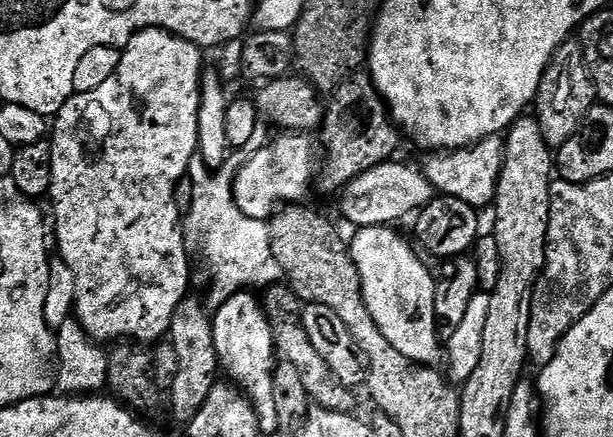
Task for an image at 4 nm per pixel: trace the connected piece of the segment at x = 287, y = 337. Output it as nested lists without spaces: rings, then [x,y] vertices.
[[[276,284],[268,287],[264,294],[263,305],[271,328],[273,349],[284,361],[289,362],[299,371],[303,388],[307,388],[310,403],[319,410],[353,414],[355,410],[353,405],[357,402],[353,394],[356,393],[350,387],[339,384],[339,380],[335,380],[335,372],[327,368],[323,356],[319,356],[319,351],[311,345],[311,340],[307,336],[307,328],[303,328],[303,316],[301,315],[303,303],[297,297],[297,293],[288,284]]]

